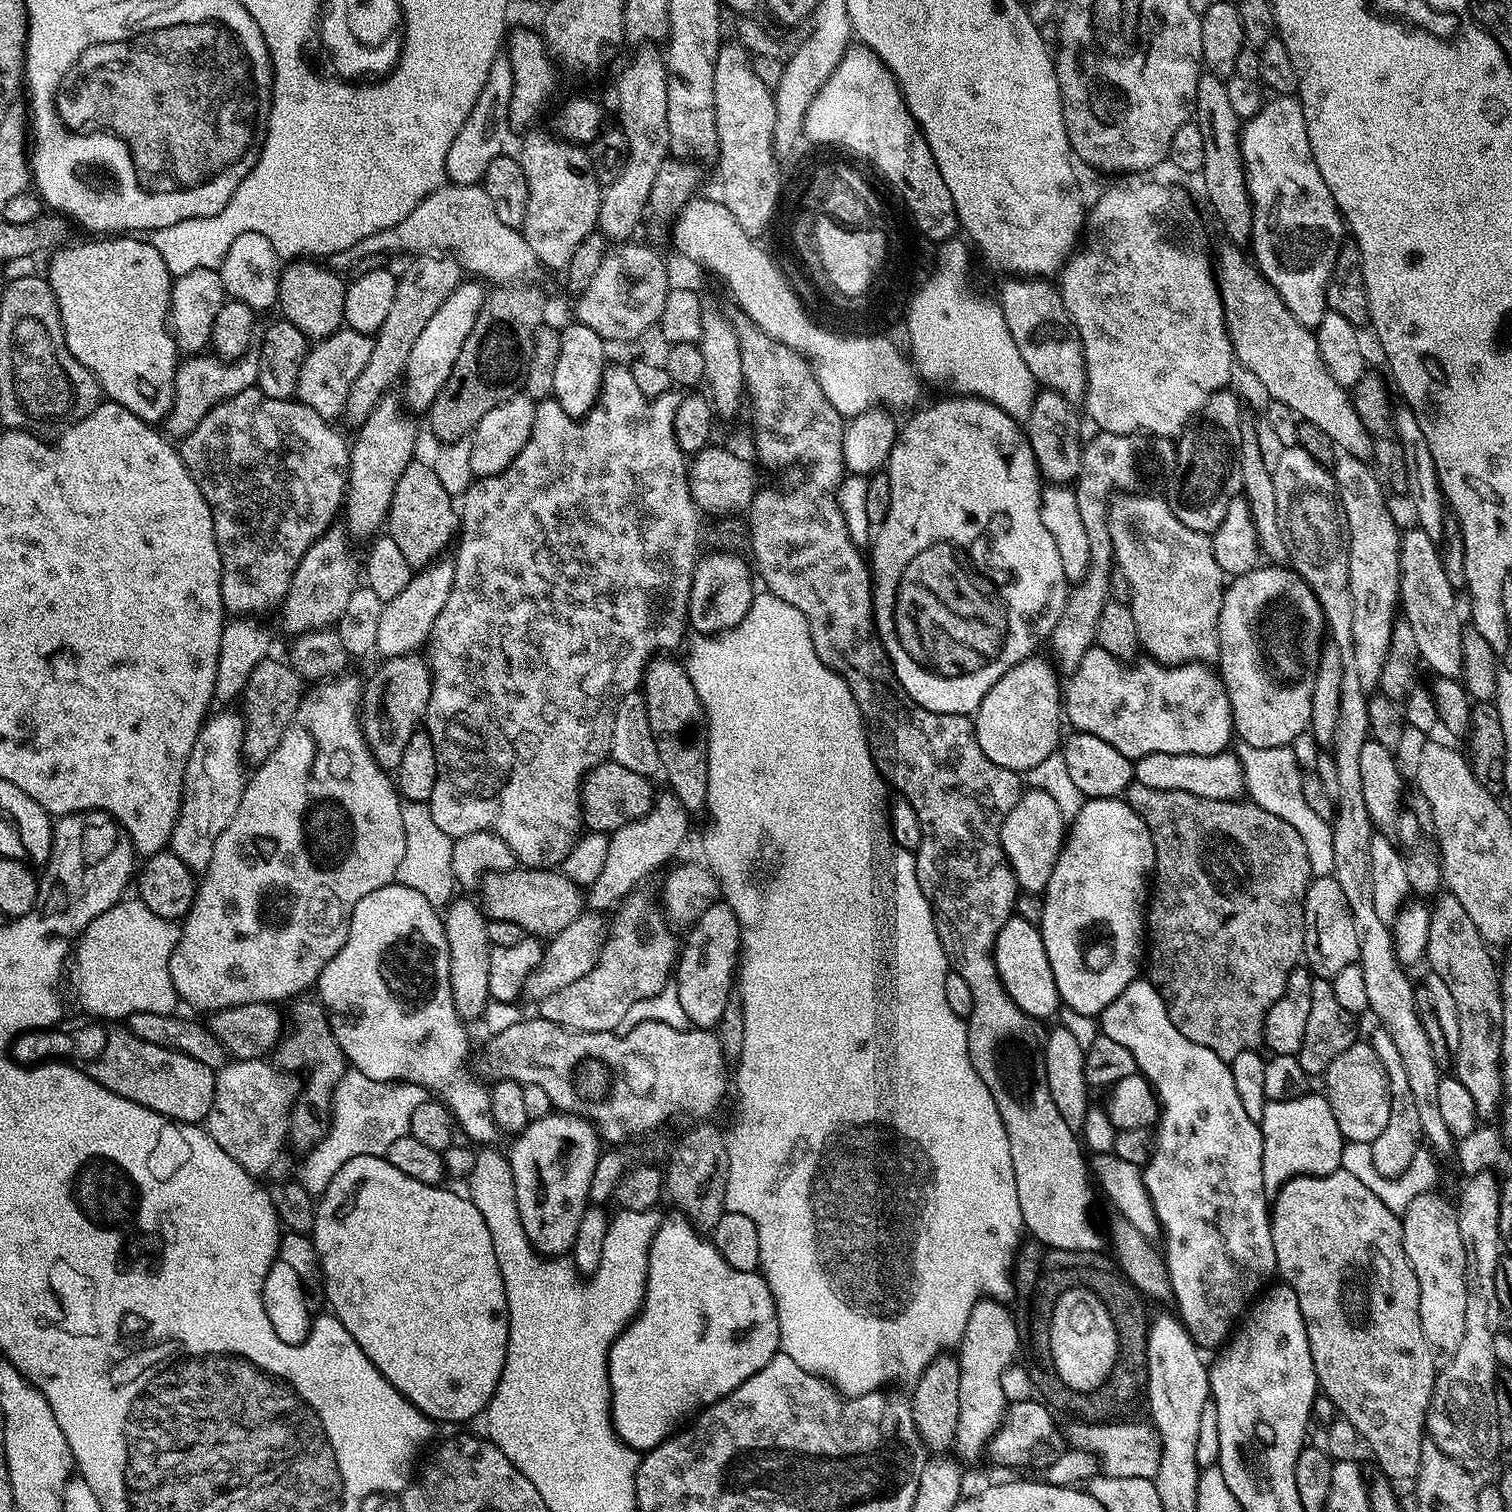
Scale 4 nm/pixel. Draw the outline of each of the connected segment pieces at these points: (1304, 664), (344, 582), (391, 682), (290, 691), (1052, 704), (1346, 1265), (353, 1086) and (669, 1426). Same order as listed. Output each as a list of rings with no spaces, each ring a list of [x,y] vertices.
[[[1257,566],[1246,575],[1235,577],[1225,587],[1220,611],[1218,671],[1230,698],[1235,735],[1250,746],[1283,748],[1291,745],[1298,734],[1309,731],[1314,678],[1320,665],[1320,635],[1325,635],[1326,625],[1319,598],[1295,570],[1288,566],[1264,567]]]
[[[330,527],[314,541],[298,564],[298,570],[294,570],[282,601],[284,628],[289,637],[314,632],[317,628],[332,628],[342,618],[342,610],[350,603],[350,594],[358,587],[358,560],[356,564],[351,543],[353,541],[343,527]]]
[[[420,654],[410,656],[391,656],[383,661],[384,665],[373,674],[369,680],[365,679],[360,694],[360,729],[364,732],[364,741],[368,744],[372,756],[385,770],[395,770],[402,762],[402,750],[406,750],[406,742],[416,731],[416,724],[425,719],[428,714],[430,690],[432,689],[432,669],[425,657]]]
[[[266,658],[254,666],[254,674],[250,674],[250,682],[244,687],[242,697],[242,715],[246,721],[244,726],[244,759],[249,765],[258,766],[282,742],[282,734],[290,726],[294,714],[302,699],[302,681],[300,673],[291,663]]]
[[[1033,654],[1018,662],[990,686],[974,713],[982,754],[1011,772],[1027,774],[1032,767],[1050,758],[1062,744],[1062,680],[1060,684],[1053,661],[1048,660]]]
[[[1341,1170],[1325,1176],[1295,1176],[1293,1180],[1287,1180],[1271,1201],[1270,1219],[1274,1254],[1276,1255],[1276,1270],[1279,1279],[1290,1285],[1294,1294],[1298,1294],[1298,1310],[1302,1310],[1302,1322],[1306,1326],[1306,1338],[1310,1342],[1310,1358],[1314,1362],[1319,1391],[1328,1397],[1333,1409],[1343,1419],[1348,1420],[1350,1426],[1354,1426],[1361,1441],[1372,1447],[1372,1456],[1376,1459],[1377,1466],[1385,1472],[1382,1473],[1389,1481],[1415,1481],[1420,1469],[1422,1446],[1426,1439],[1428,1403],[1432,1397],[1432,1387],[1436,1381],[1438,1363],[1436,1364],[1435,1358],[1437,1359],[1437,1357],[1434,1355],[1434,1350],[1428,1345],[1426,1334],[1422,1334],[1418,1278],[1406,1258],[1404,1239],[1402,1238],[1404,1226],[1401,1217],[1397,1213],[1391,1212],[1382,1202],[1382,1198],[1378,1198],[1378,1194],[1374,1194],[1374,1190],[1362,1186],[1362,1182],[1358,1182],[1358,1178],[1354,1178],[1354,1174]]]
[[[347,1069],[338,1086],[333,1089],[331,1118],[324,1137],[309,1149],[304,1168],[298,1176],[308,1196],[323,1196],[334,1174],[351,1158],[387,1155],[395,1139],[408,1135],[415,1107],[427,1099],[425,1088],[407,1082],[370,1079],[361,1071]]]
[[[683,1214],[665,1215],[660,1221],[660,1228],[654,1234],[654,1242],[650,1246],[648,1255],[648,1281],[644,1291],[644,1304],[636,1314],[636,1319],[621,1332],[620,1336],[612,1344],[608,1352],[608,1381],[612,1391],[612,1427],[624,1444],[629,1444],[637,1450],[657,1448],[662,1441],[673,1435],[689,1418],[708,1407],[715,1400],[721,1400],[726,1394],[730,1394],[739,1384],[746,1382],[746,1378],[753,1376],[770,1358],[775,1356],[780,1347],[780,1331],[778,1330],[778,1314],[776,1313],[776,1300],[768,1289],[768,1284],[759,1271],[743,1272],[734,1270],[718,1254],[711,1239],[701,1234]]]

